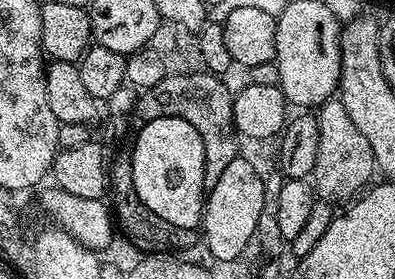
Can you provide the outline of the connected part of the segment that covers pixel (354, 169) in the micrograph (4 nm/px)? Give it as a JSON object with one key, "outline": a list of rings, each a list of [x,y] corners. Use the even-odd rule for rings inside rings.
{"outline":[[[339,99],[325,101],[319,106],[315,119],[318,127],[318,163],[314,163],[311,180],[319,200],[326,201],[333,207],[340,207],[369,188],[373,180],[372,173],[377,172],[374,151],[362,131],[354,127],[346,107],[342,107]]]}

